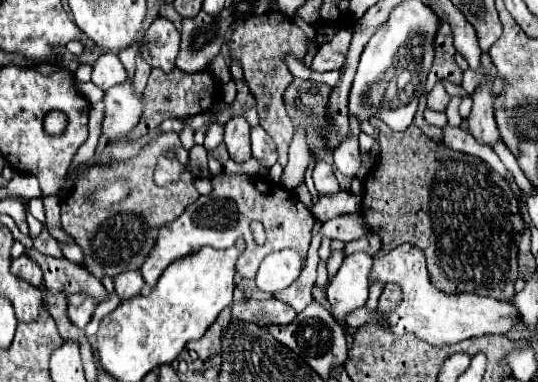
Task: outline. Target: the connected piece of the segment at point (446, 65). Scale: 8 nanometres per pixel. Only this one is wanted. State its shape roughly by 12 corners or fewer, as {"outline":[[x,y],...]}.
{"outline":[[441,19],[429,83],[447,79],[461,85],[451,27]]}

